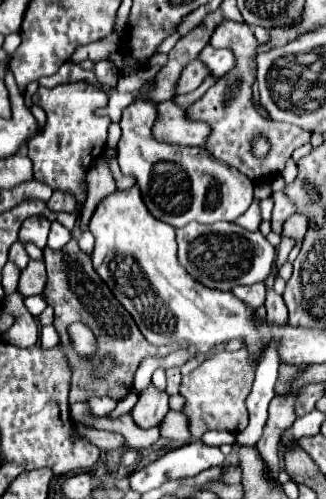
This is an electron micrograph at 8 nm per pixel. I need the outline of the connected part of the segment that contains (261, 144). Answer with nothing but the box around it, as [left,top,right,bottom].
[253,136,270,159]

